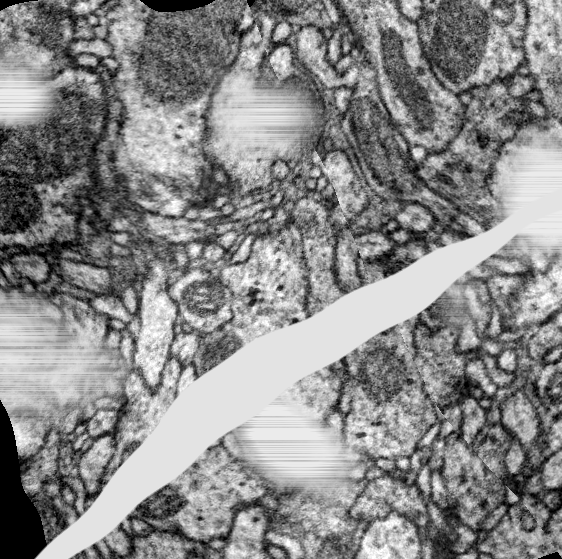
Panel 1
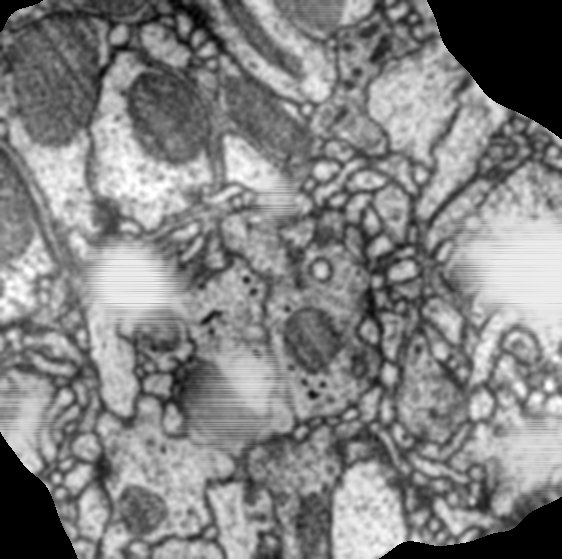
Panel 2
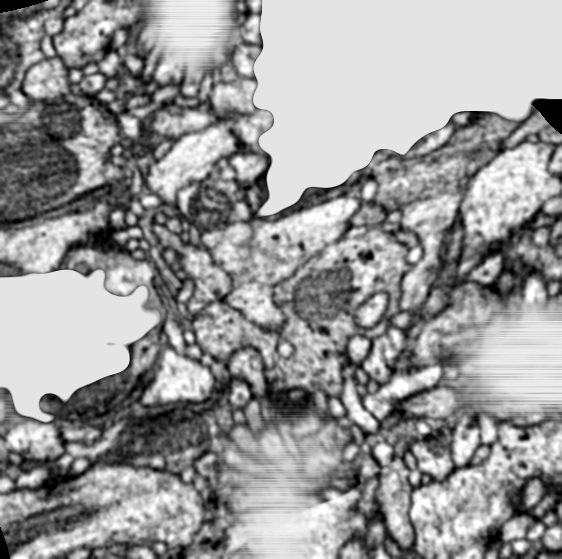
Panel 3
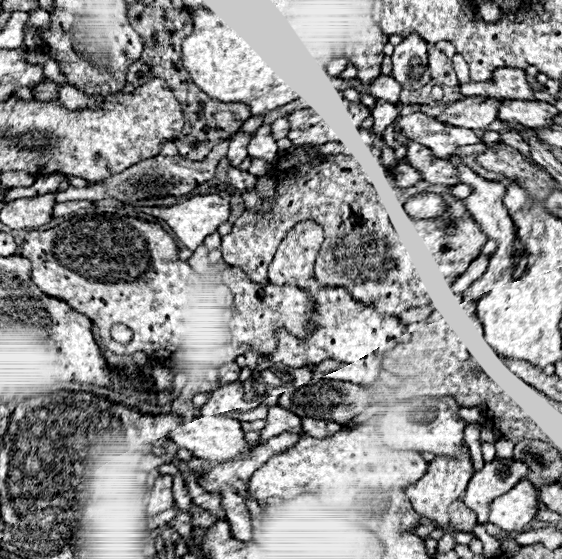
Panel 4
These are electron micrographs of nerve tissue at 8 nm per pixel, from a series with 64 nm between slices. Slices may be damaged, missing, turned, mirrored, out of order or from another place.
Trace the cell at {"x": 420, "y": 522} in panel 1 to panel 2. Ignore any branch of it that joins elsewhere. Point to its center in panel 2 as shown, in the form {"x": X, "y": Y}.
{"x": 354, "y": 448}

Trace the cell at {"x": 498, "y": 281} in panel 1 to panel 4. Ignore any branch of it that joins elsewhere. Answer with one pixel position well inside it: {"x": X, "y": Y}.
{"x": 336, "y": 189}

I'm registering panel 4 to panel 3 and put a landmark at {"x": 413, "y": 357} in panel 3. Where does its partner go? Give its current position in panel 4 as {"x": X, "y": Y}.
{"x": 465, "y": 157}

